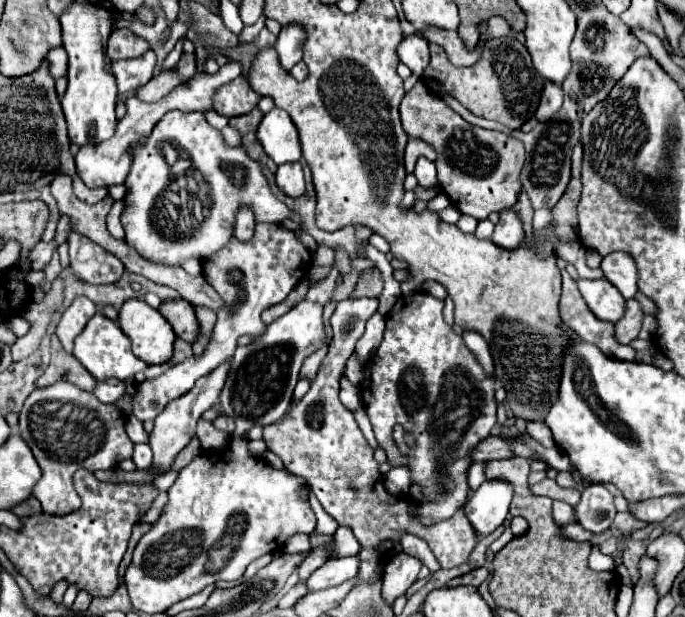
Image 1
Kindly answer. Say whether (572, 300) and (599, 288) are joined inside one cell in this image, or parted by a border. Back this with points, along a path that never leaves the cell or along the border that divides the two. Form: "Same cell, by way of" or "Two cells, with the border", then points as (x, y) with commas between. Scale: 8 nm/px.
Two cells, with the border (576, 280), (576, 285), (592, 313), (597, 315), (598, 319), (611, 321), (615, 324)

